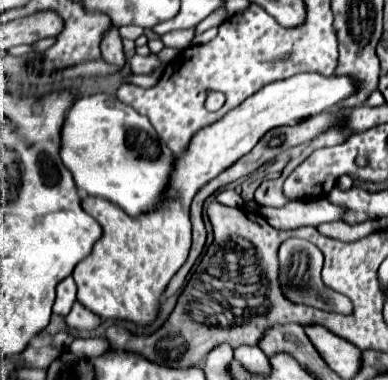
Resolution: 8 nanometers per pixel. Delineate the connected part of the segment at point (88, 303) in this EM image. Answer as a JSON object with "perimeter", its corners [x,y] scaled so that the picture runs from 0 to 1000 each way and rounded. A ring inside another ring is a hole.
{"perimeter":[[[776,189],[688,221],[673,242],[657,242],[570,316],[497,358],[482,400],[456,411],[461,442],[446,453],[446,479],[436,479],[430,526],[399,558],[338,574],[291,532],[240,516],[214,521],[214,553],[260,589],[265,621],[240,647],[224,684],[214,684],[188,716],[204,758],[198,795],[255,837],[327,842],[358,858],[399,847],[415,811],[415,779],[451,716],[477,695],[492,653],[487,542],[503,505],[590,442],[601,421],[642,400],[698,337],[735,326],[755,332],[812,300],[853,289],[879,263],[905,258],[920,232],[925,221],[910,200],[832,200],[822,189]]]}

